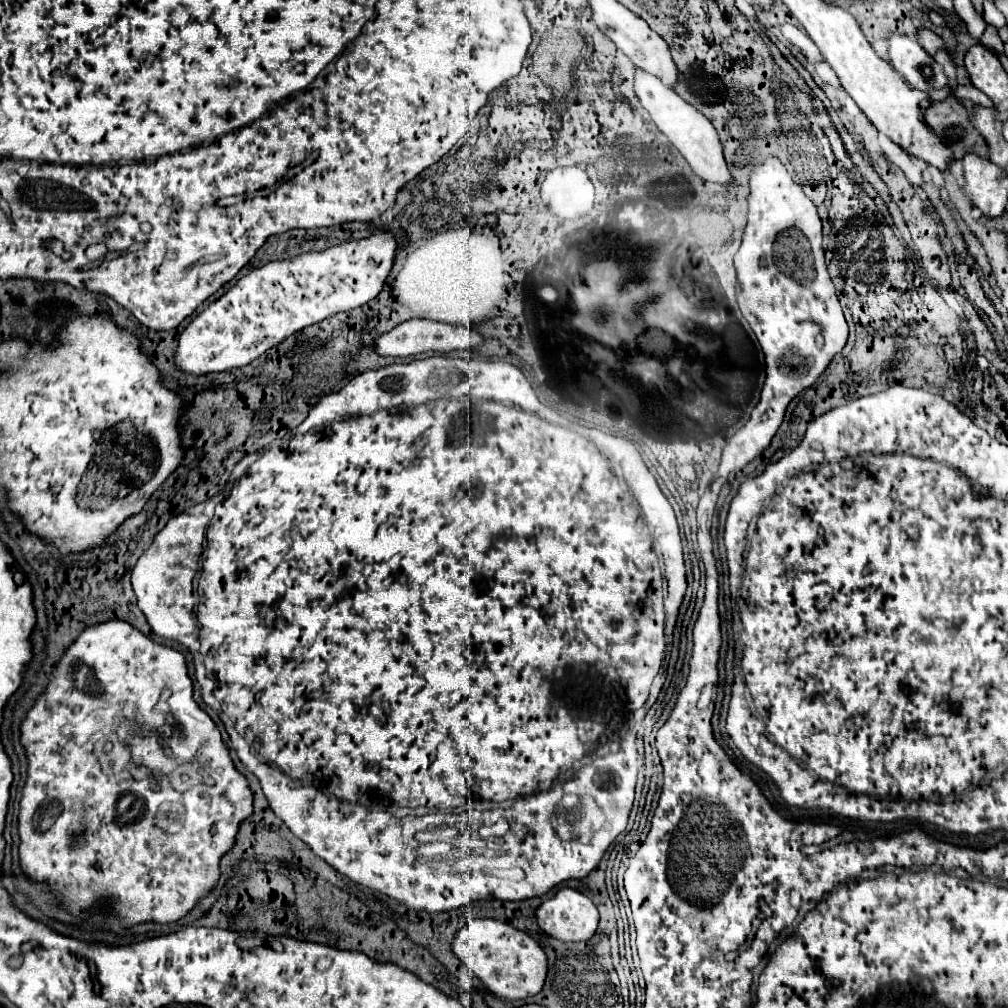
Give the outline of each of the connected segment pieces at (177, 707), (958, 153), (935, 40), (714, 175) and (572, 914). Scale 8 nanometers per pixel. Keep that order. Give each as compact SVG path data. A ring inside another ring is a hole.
M113 619L87 627L75 639L61 657L47 691L27 713L21 727L21 743L29 759L29 779L19 803L21 869L35 879L47 881L61 897L61 903L77 915L95 905L101 897L115 897L115 913L123 917L125 927L143 921L171 923L181 919L215 885L221 855L233 847L239 823L253 811L253 795L245 777L233 767L217 725L193 699L193 683L187 675L185 657L171 647L151 641L125 621ZM163 689L169 689L167 709L165 713L153 713ZM99 709L125 715L125 721L129 721L129 735L139 735L139 747L133 753L135 767L145 767L149 775L163 777L173 775L175 769L193 767L201 775L201 781L185 791L177 791L169 783L153 791L151 783L145 785L145 779L137 781L129 769L121 773L111 767L107 769L107 777L99 779L101 765L93 753L93 735L105 727L105 721L93 717L93 731L85 727L87 719L99 713ZM73 735L91 735L91 739L77 745Z
M955 97L931 103L923 115L931 131L949 145L953 159L963 159L965 153L975 153L979 157L987 155L985 139L971 127L965 107Z
M919 29L917 31L917 37L919 37L919 43L921 47L929 53L929 55L935 55L937 51L947 51L945 43L943 43L943 37L933 33L931 29Z
M635 69L635 95L637 95L641 107L651 115L657 129L671 141L671 145L685 157L685 161L691 165L691 169L699 177L703 177L707 181L721 183L721 185L731 181L727 163L723 159L723 149L721 149L721 143L719 143L719 135L713 129L711 121L703 113L695 111L671 87L663 85L663 81L645 73L643 69Z
M569 887L559 889L555 897L543 901L535 915L539 927L561 941L589 941L599 923L593 901Z

